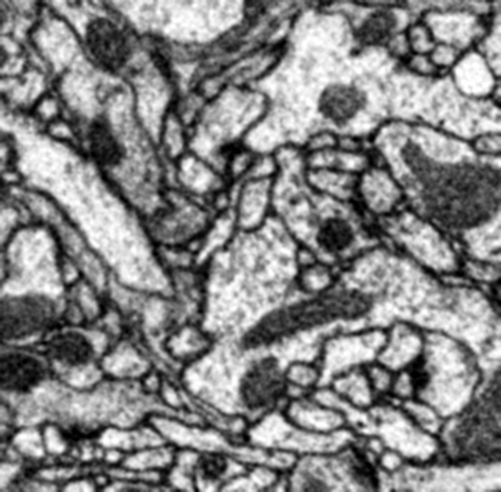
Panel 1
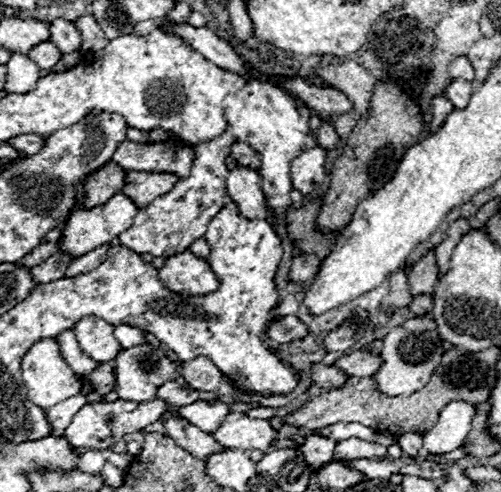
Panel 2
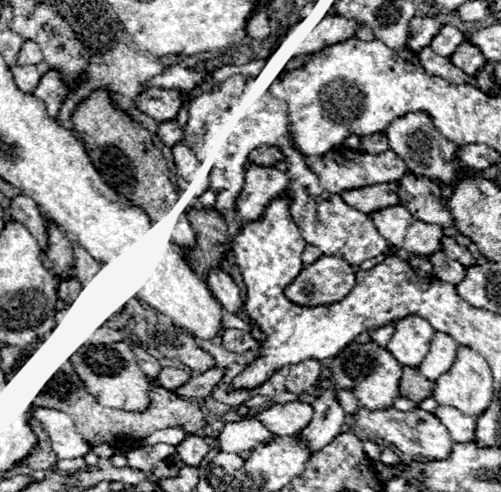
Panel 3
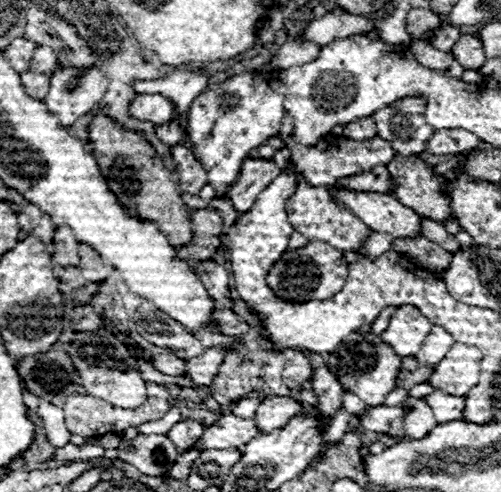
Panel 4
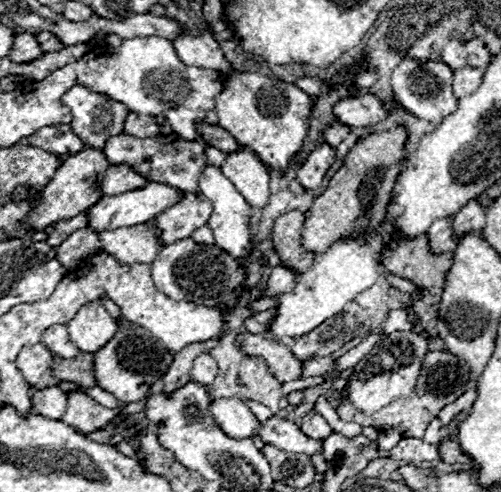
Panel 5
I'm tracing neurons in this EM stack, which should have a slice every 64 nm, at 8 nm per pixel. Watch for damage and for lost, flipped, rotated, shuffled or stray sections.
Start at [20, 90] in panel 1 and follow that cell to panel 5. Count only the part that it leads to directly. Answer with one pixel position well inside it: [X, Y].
[454, 54]

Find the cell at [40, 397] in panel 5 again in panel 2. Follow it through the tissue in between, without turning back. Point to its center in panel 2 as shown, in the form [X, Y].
[59, 417]

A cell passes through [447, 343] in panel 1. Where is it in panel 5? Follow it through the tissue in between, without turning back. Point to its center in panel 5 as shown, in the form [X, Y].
[34, 361]

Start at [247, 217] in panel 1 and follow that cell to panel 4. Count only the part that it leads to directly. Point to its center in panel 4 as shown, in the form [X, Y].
[256, 174]

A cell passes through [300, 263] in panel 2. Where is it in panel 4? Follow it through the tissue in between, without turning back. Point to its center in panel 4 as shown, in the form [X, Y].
[216, 279]

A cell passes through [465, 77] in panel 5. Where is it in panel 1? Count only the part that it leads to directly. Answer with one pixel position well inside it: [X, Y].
[48, 109]

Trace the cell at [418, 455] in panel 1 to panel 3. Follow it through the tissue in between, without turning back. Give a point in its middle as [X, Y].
[422, 435]

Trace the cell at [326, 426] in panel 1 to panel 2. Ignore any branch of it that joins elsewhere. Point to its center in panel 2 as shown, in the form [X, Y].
[206, 416]

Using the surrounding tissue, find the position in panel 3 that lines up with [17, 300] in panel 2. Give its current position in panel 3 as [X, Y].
[487, 303]

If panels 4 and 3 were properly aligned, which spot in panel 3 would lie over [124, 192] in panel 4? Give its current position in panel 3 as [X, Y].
[118, 187]

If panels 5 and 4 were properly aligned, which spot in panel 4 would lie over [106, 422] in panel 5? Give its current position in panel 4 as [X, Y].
[394, 422]

